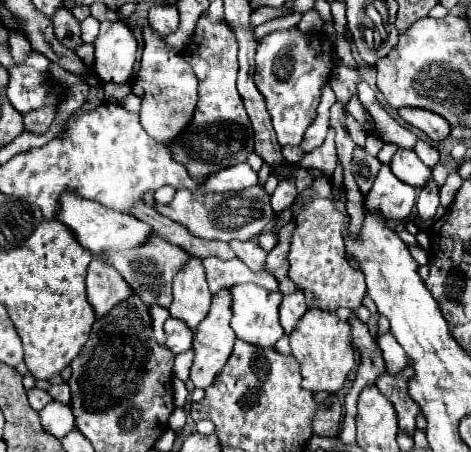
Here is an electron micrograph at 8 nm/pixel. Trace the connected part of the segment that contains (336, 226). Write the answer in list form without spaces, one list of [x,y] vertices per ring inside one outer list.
[[[310,197],[300,213],[294,213],[296,229],[290,245],[290,271],[288,277],[304,291],[314,295],[316,307],[324,311],[336,311],[338,307],[358,309],[366,295],[366,283],[362,271],[356,271],[344,253],[342,241],[342,215],[334,211],[330,199]]]

